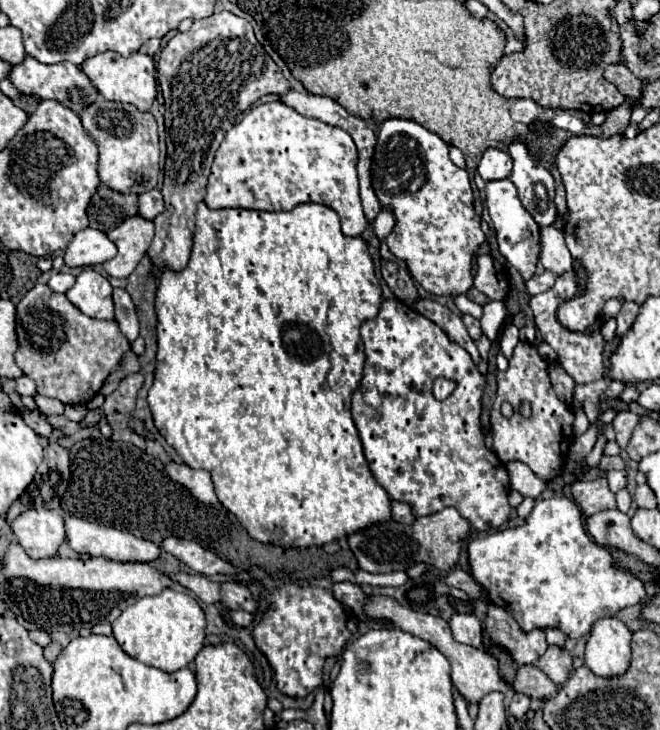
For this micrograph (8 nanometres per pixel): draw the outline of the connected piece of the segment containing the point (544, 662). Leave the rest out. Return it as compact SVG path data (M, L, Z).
M549 646L547 652L537 660L535 664L541 672L549 676L549 680L557 686L561 686L571 670L571 656L567 650L561 650L557 646Z

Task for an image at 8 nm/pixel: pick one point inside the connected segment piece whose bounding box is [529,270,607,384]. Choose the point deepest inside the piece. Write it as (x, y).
(580, 353)

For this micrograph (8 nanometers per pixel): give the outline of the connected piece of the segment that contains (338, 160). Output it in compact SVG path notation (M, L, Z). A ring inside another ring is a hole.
M265 102L241 114L241 120L225 134L209 174L205 204L209 208L251 208L251 210L293 210L303 202L319 202L333 208L341 218L345 236L361 236L367 228L357 184L357 148L353 138L315 118L305 118L281 102Z

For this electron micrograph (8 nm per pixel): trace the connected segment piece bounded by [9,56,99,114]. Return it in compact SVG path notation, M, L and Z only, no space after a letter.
M27 56L21 64L11 68L9 80L21 94L33 94L33 96L39 96L39 98L57 100L77 114L81 110L85 110L89 104L93 104L99 96L97 90L93 90L93 84L89 82L89 78L79 70L79 66L73 66L71 62L59 62L59 64L53 64L53 66L45 66L45 64L37 62L35 58Z

